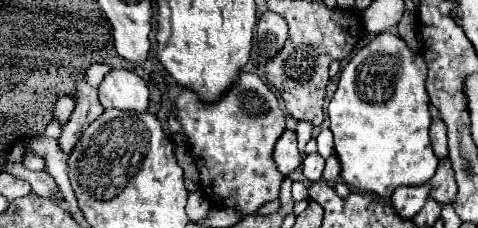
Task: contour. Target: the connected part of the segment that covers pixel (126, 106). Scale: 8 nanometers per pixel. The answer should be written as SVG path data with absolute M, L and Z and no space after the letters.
M113 69L99 85L99 101L105 109L147 111L149 89L145 81L125 69Z

